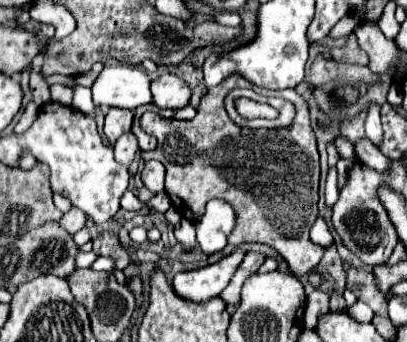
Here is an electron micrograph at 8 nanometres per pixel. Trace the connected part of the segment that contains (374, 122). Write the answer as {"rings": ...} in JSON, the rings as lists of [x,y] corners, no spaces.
{"rings":[[[372,105],[368,115],[366,115],[366,137],[374,143],[374,147],[380,147],[380,141],[382,141],[382,123],[380,123],[378,105]]]}

